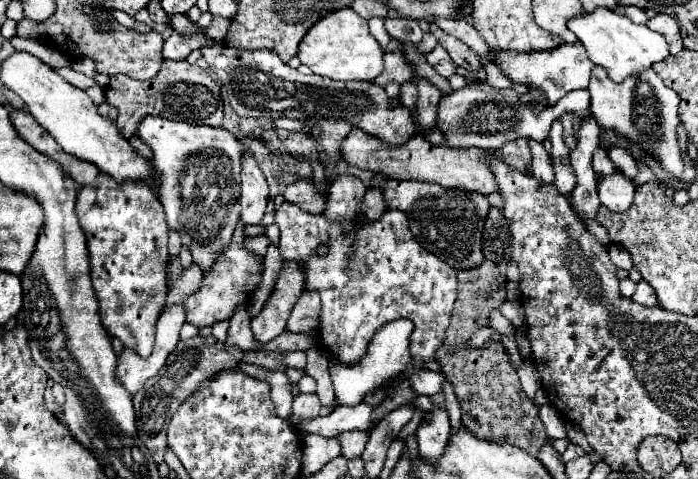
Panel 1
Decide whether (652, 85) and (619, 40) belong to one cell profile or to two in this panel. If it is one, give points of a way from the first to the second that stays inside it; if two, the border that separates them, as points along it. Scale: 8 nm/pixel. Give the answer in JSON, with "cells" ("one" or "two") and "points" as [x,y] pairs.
{"cells":"two","points":[[596,65],[601,65],[602,69],[609,73],[609,78],[616,83],[624,82],[625,78],[640,74],[643,70],[651,67]]}

